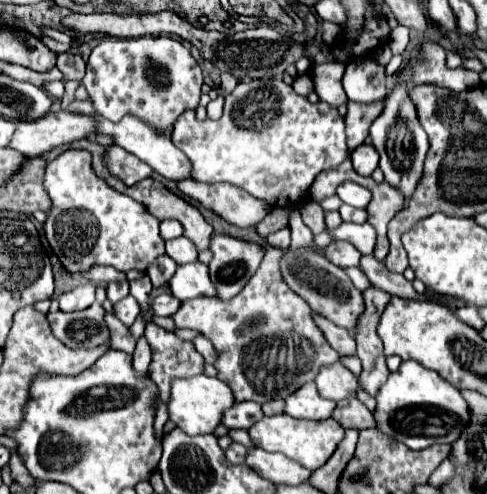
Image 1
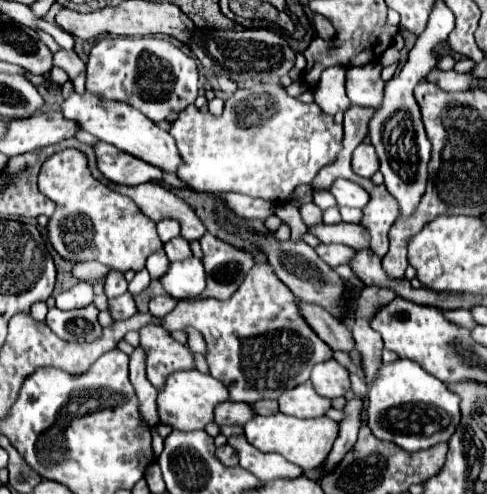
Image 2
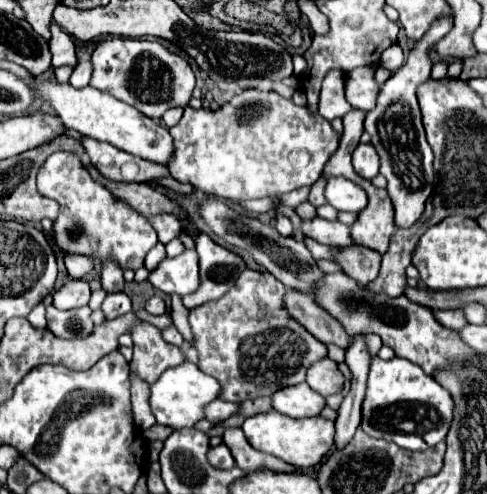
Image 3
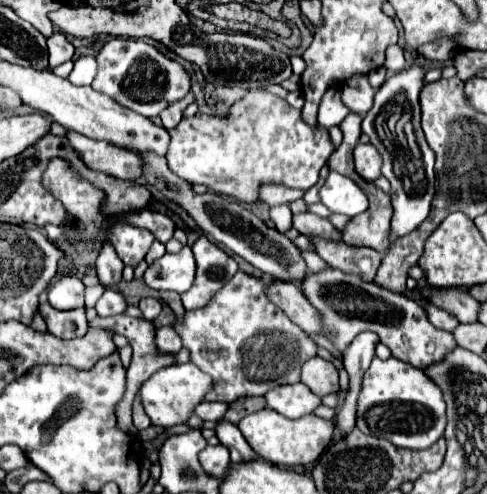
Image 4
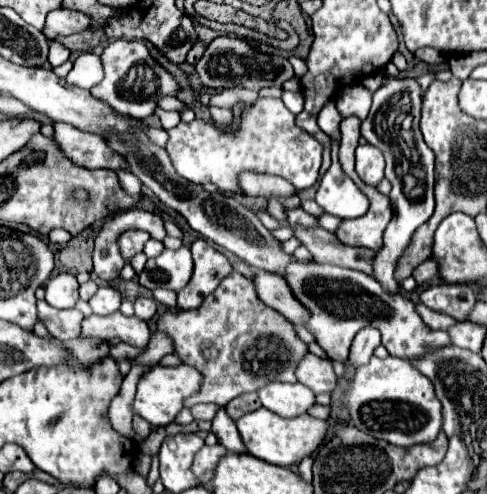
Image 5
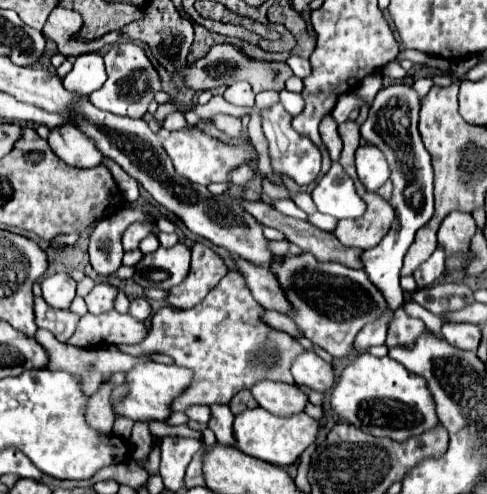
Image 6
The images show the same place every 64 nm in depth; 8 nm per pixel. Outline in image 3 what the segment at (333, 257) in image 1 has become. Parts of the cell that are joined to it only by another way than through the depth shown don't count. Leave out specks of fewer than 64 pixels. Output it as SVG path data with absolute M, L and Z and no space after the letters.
M305 238L304 244L306 244L306 246L308 246L308 250L312 252L312 256L332 260L332 258L330 258L330 252L332 252L332 250L328 250L328 246L322 246L322 244L318 244L318 242L316 242L316 240L312 240L312 238Z

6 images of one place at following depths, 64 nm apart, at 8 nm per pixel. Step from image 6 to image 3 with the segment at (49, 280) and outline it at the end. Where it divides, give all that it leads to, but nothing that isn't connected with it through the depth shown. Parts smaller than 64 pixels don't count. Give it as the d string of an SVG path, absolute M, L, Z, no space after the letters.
M68 280L52 292L52 304L58 310L74 310L86 306L90 298L90 286L84 280Z

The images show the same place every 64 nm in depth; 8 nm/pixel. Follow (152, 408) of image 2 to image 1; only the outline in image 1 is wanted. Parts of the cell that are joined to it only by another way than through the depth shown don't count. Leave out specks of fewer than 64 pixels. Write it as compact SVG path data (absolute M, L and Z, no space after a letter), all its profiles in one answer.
M140 338L138 344L136 344L136 350L132 354L132 368L136 372L136 378L146 378L148 376L150 358L152 358L150 346L148 346L148 342L144 338Z

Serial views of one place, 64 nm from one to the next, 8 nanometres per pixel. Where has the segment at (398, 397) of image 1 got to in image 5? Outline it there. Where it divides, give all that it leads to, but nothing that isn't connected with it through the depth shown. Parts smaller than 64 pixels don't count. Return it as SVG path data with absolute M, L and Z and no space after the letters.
M372 356L368 364L356 368L354 378L342 394L342 406L348 410L356 428L396 446L430 442L442 428L440 400L434 394L432 382L408 362L394 356L384 360Z

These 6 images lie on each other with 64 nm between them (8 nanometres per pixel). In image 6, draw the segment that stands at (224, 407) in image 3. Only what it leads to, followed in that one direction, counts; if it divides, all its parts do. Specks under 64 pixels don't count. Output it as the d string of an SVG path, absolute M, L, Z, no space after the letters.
M192 406L192 408L186 408L184 412L190 420L202 422L202 424L206 424L210 420L210 408L208 406Z

